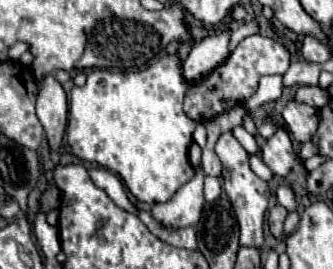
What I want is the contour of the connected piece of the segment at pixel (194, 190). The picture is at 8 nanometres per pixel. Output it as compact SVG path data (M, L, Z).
M196 168L196 176L188 184L184 184L174 194L172 200L164 204L154 204L150 210L150 216L162 226L172 230L194 226L200 220L200 214L204 208L202 180L204 180L204 172L202 168Z

